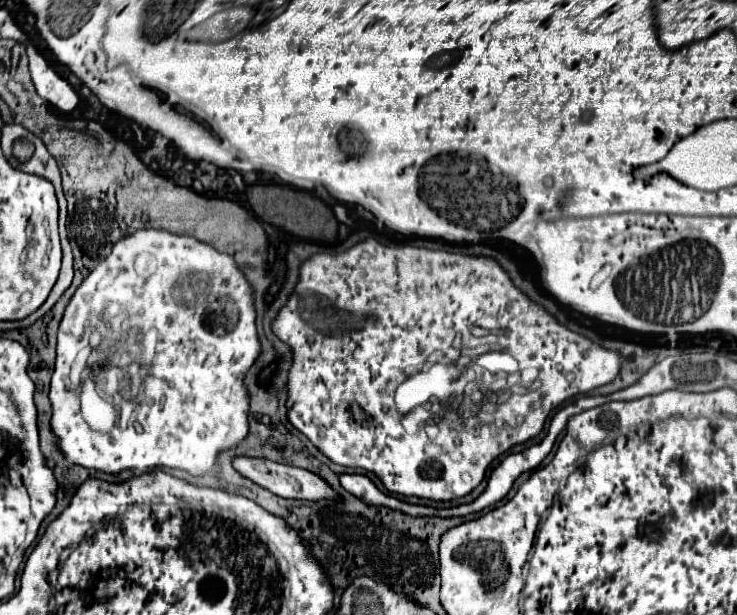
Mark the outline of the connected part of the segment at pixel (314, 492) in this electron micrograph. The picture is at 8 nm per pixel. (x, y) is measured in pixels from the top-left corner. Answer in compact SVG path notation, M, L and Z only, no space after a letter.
M234 458L234 468L244 474L246 478L250 478L252 482L260 484L262 488L282 496L282 498L294 498L294 500L310 500L310 502L318 502L318 500L332 500L332 502L340 502L340 496L334 492L334 488L320 478L314 472L308 472L304 468L296 468L296 466L286 466L286 464L276 464L270 460L254 460L254 458Z

